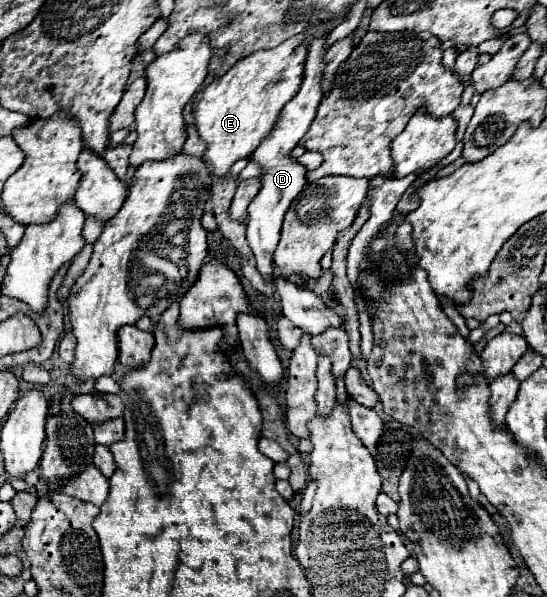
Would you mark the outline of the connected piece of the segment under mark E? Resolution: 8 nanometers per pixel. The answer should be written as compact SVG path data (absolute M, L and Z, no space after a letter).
M294 35L274 49L244 57L224 77L212 81L194 95L194 125L206 143L202 159L210 167L214 179L226 177L236 161L250 157L258 149L258 143L274 131L282 107L300 91L306 55L308 45L304 43L304 35Z

